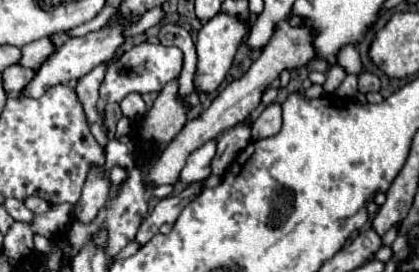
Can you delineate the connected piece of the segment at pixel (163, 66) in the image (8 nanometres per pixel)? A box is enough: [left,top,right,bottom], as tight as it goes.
[101,44,183,102]

